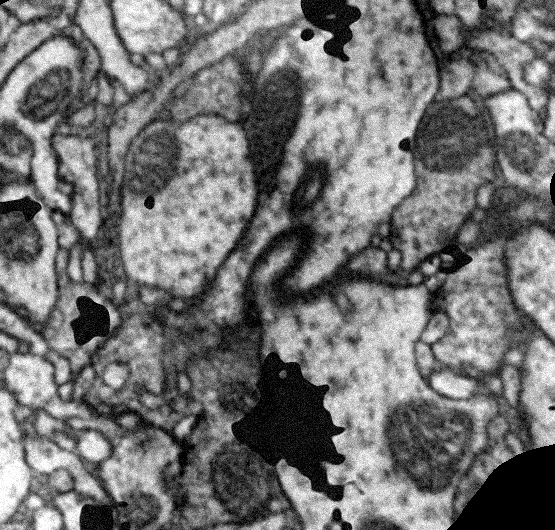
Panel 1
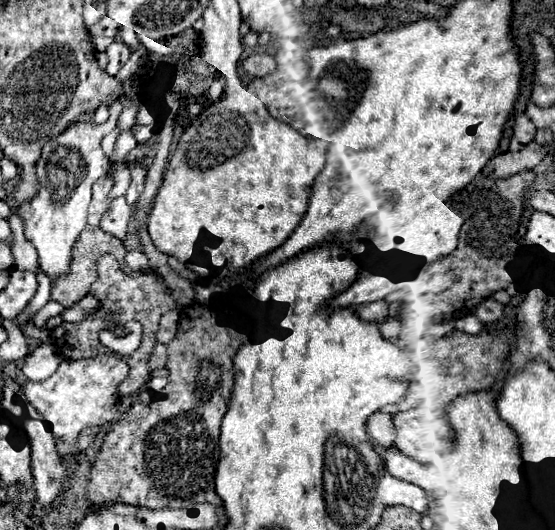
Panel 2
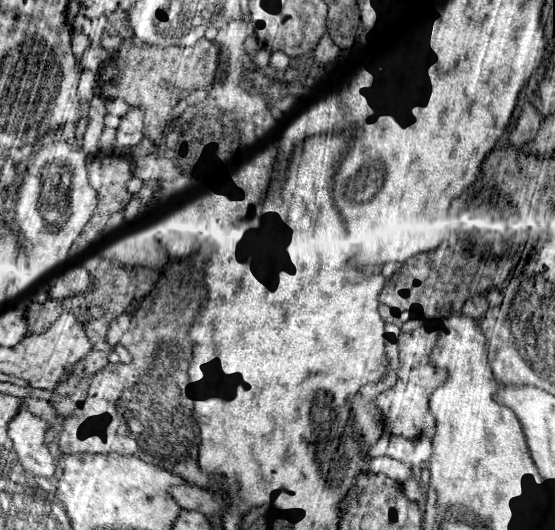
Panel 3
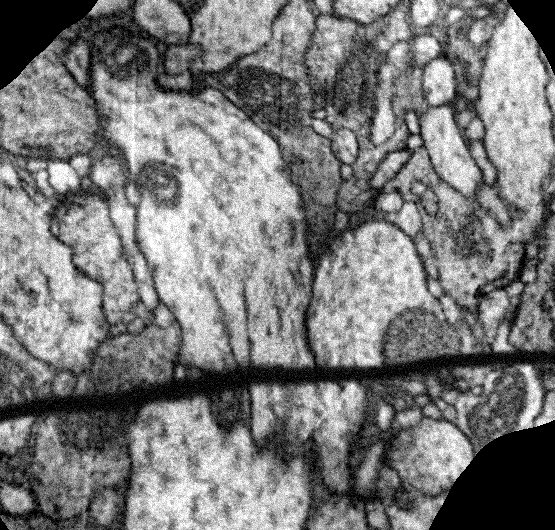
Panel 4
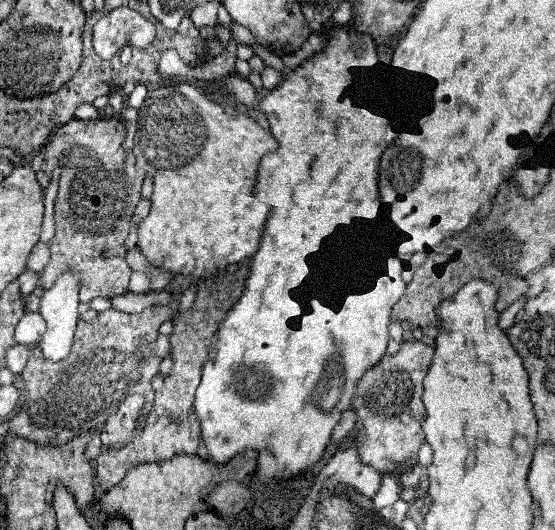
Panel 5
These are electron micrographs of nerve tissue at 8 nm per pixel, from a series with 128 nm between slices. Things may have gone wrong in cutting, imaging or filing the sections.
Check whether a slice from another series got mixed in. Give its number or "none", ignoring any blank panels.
none

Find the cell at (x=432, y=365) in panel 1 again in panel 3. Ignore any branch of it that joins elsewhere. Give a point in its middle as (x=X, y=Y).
(x=370, y=421)

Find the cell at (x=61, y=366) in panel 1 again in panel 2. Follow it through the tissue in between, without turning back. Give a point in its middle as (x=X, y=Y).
(x=52, y=309)

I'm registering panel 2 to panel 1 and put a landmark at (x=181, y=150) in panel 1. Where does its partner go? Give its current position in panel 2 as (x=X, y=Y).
(x=255, y=138)

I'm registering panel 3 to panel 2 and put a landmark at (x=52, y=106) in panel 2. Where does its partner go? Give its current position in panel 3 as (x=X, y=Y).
(x=34, y=105)

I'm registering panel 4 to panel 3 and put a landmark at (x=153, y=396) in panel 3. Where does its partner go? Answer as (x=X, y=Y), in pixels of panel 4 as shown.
(x=282, y=106)

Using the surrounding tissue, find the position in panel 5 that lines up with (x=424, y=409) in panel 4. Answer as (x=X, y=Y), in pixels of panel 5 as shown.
(x=238, y=41)

